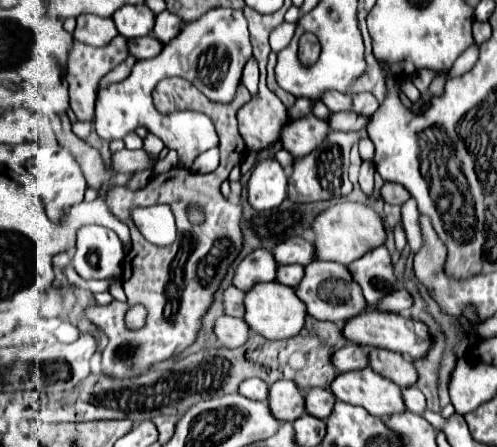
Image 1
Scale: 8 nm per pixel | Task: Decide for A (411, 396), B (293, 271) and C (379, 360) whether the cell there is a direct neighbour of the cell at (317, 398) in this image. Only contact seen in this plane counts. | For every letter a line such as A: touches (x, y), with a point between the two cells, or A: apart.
A: apart
B: apart
C: apart

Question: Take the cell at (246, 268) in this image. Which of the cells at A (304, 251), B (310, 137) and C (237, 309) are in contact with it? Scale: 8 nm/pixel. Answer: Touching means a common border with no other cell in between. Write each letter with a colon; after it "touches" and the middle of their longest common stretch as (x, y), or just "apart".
A: touches (274, 258)
B: apart
C: touches (240, 288)

